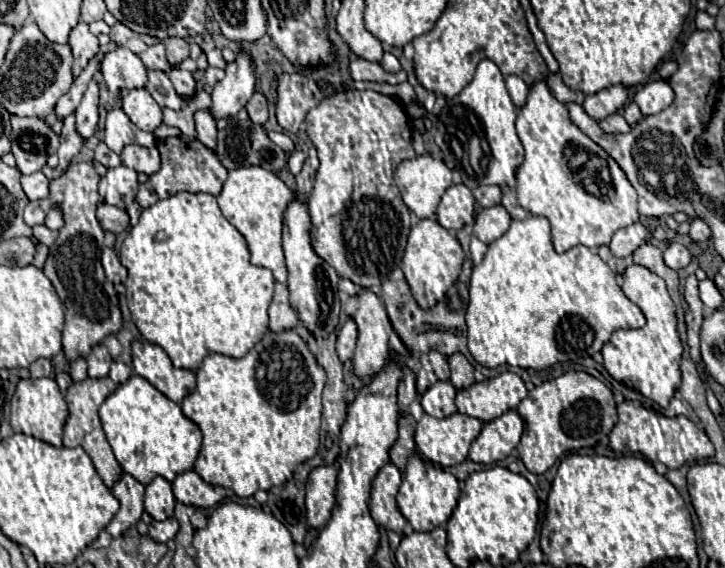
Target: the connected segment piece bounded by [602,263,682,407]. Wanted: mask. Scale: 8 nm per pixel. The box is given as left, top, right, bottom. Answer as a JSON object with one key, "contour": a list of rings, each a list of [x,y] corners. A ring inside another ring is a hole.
{"contour":[[[628,265],[622,273],[624,295],[636,303],[644,317],[646,325],[640,329],[618,329],[612,333],[610,341],[602,347],[604,369],[620,383],[638,389],[644,397],[656,401],[660,407],[668,407],[674,391],[680,385],[680,359],[682,359],[682,341],[676,331],[676,313],[670,293],[664,285],[664,279],[652,273],[642,265]]]}

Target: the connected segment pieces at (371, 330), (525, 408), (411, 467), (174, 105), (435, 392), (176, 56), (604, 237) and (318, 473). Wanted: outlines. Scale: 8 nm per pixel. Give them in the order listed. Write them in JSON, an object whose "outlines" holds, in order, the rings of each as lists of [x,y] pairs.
{"outlines":[[[[370,289],[358,291],[358,309],[352,319],[358,325],[354,355],[356,375],[368,381],[386,365],[390,357],[388,337],[392,333],[392,325],[382,299]]],[[[568,371],[534,387],[528,397],[520,401],[518,413],[524,421],[524,433],[516,451],[526,469],[536,475],[548,471],[568,451],[600,443],[618,421],[612,391],[584,371]]],[[[412,453],[408,457],[408,465],[402,475],[402,485],[396,495],[398,507],[402,515],[410,521],[410,525],[416,531],[432,531],[434,527],[446,525],[448,517],[452,515],[460,495],[460,485],[458,479],[440,467],[434,467],[430,461],[424,461],[418,453]]],[[[148,69],[148,83],[146,83],[146,89],[150,91],[150,95],[154,97],[154,101],[160,105],[160,107],[170,107],[170,109],[180,109],[184,101],[180,101],[178,93],[174,93],[174,85],[172,81],[168,79],[166,73],[162,71],[156,71],[156,69]]],[[[436,381],[420,395],[420,405],[432,417],[448,417],[456,413],[454,397],[456,397],[456,387],[450,381]]],[[[168,37],[164,41],[166,45],[166,57],[170,61],[170,65],[176,65],[180,61],[184,61],[188,55],[190,55],[190,45],[186,39],[180,39],[180,37]]],[[[544,79],[530,85],[526,103],[518,109],[516,131],[524,145],[524,161],[516,169],[518,203],[550,221],[558,253],[576,245],[608,245],[614,231],[638,221],[636,189],[618,163],[572,123],[568,107],[550,93]]],[[[316,467],[306,483],[306,519],[308,525],[320,529],[332,515],[336,503],[336,467]]]]}

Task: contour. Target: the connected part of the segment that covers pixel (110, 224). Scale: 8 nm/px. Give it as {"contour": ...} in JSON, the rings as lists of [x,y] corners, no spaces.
{"contour":[[[100,203],[98,211],[96,211],[98,223],[104,231],[112,231],[112,233],[122,233],[124,229],[128,229],[130,221],[128,221],[128,213],[120,207],[108,205],[108,203]]]}

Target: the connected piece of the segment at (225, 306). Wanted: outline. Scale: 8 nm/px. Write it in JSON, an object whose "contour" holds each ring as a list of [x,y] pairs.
{"contour":[[[180,191],[168,199],[160,199],[158,203],[154,203],[152,207],[146,207],[140,215],[140,221],[136,227],[130,229],[130,233],[126,235],[124,243],[122,243],[122,251],[120,251],[120,261],[122,265],[128,269],[128,279],[126,279],[126,287],[128,287],[128,307],[132,313],[132,321],[138,327],[138,331],[144,335],[144,339],[148,339],[150,343],[160,345],[168,357],[172,359],[172,363],[176,367],[182,369],[198,369],[200,361],[208,355],[208,353],[222,353],[222,355],[230,355],[230,357],[244,357],[244,353],[248,353],[256,341],[260,341],[260,337],[268,331],[268,305],[272,301],[274,295],[274,277],[272,271],[266,267],[258,267],[250,263],[250,251],[246,245],[246,239],[242,237],[242,233],[224,219],[216,197],[210,193],[188,193],[188,191]]]}

